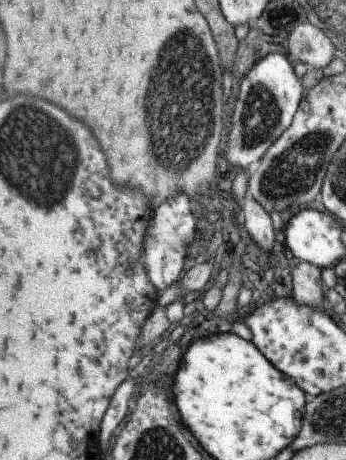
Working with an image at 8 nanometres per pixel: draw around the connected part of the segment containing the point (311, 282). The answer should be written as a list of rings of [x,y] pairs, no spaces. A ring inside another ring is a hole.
[[[301,261],[291,267],[292,299],[303,306],[320,310],[321,301],[326,291],[322,289],[321,269],[312,262]]]

